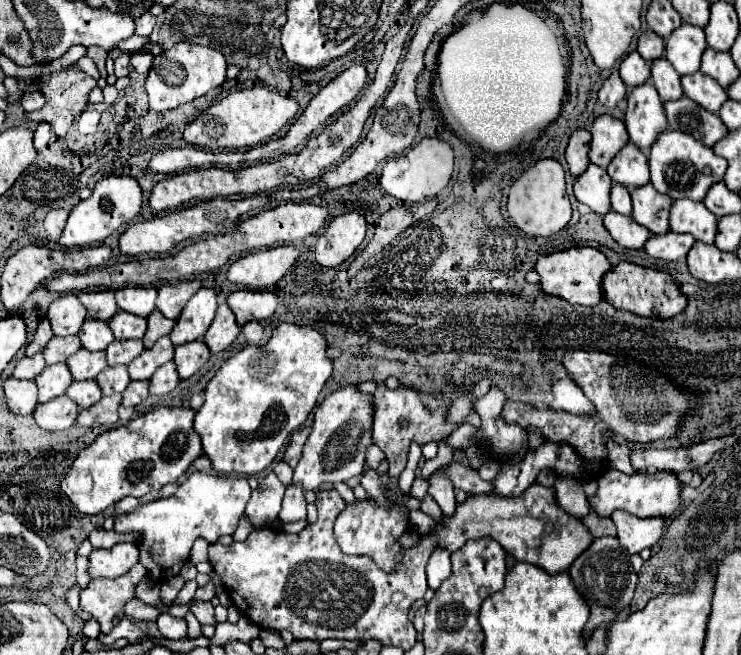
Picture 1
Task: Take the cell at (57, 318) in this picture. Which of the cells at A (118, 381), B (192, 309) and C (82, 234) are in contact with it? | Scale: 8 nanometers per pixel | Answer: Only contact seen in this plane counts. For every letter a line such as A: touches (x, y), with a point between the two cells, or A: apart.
A: apart
B: apart
C: apart

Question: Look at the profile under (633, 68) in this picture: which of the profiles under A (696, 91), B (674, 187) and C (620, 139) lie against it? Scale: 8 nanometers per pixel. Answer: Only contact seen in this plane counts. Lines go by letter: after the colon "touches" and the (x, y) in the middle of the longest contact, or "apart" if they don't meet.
A: apart
B: apart
C: apart

